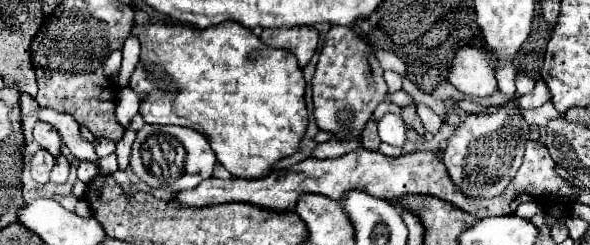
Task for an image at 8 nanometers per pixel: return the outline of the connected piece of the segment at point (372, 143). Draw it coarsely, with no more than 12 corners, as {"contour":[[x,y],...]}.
{"contour":[[377,120],[367,122],[363,148],[377,150],[381,144],[377,134]]}

